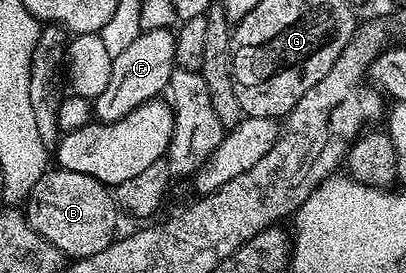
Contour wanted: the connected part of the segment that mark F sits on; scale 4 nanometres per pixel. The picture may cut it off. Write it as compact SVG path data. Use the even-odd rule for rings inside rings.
M172 29L146 30L129 45L126 50L119 52L111 64L111 80L107 88L92 99L93 113L99 123L117 122L129 112L134 112L141 104L156 99L166 93L169 77L175 69L176 33Z

